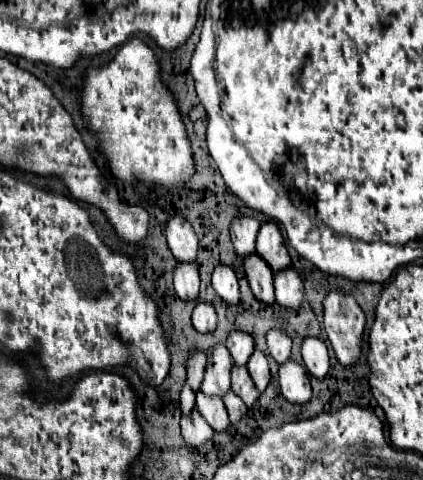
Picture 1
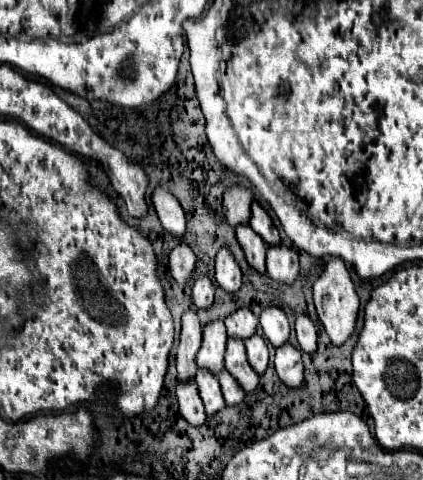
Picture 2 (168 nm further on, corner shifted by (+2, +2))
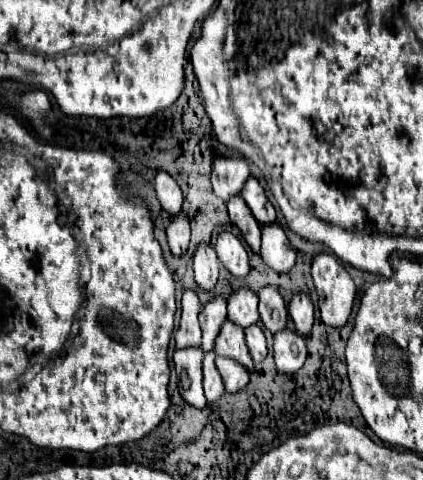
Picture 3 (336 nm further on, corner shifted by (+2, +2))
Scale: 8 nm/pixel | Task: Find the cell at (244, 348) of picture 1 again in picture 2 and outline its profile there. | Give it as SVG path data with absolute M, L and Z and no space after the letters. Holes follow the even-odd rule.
M240 307L236 309L234 313L230 313L226 319L226 329L228 329L228 337L238 337L238 339L244 339L244 337L252 337L256 333L256 327L258 327L258 317L246 309L246 307Z

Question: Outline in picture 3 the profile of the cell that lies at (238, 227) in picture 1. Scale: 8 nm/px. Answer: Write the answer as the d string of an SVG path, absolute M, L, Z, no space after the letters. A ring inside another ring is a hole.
M216 157L212 169L212 187L218 197L228 201L230 197L238 197L250 177L250 167L246 159L228 159Z

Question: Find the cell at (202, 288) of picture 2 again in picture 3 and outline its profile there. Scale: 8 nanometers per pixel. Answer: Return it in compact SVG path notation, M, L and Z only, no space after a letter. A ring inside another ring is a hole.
M200 245L194 253L194 279L202 291L208 293L214 289L218 279L218 267L220 267L220 261L214 249L208 245Z

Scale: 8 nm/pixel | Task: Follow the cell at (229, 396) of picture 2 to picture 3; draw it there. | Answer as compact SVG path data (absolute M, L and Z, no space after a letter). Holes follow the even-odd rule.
M216 357L216 365L222 375L226 393L238 393L248 385L248 371L242 369L240 363L226 357Z

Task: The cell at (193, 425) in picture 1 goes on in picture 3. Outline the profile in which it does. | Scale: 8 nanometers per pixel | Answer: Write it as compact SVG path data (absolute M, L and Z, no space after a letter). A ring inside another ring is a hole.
M174 351L174 369L178 373L178 391L182 399L192 407L206 407L206 397L202 391L202 351Z

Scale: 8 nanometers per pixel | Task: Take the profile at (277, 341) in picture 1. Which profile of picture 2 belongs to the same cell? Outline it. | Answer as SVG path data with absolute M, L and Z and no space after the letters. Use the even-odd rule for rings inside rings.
M266 307L260 313L260 327L264 329L264 337L274 345L284 345L290 335L286 313L280 307Z

